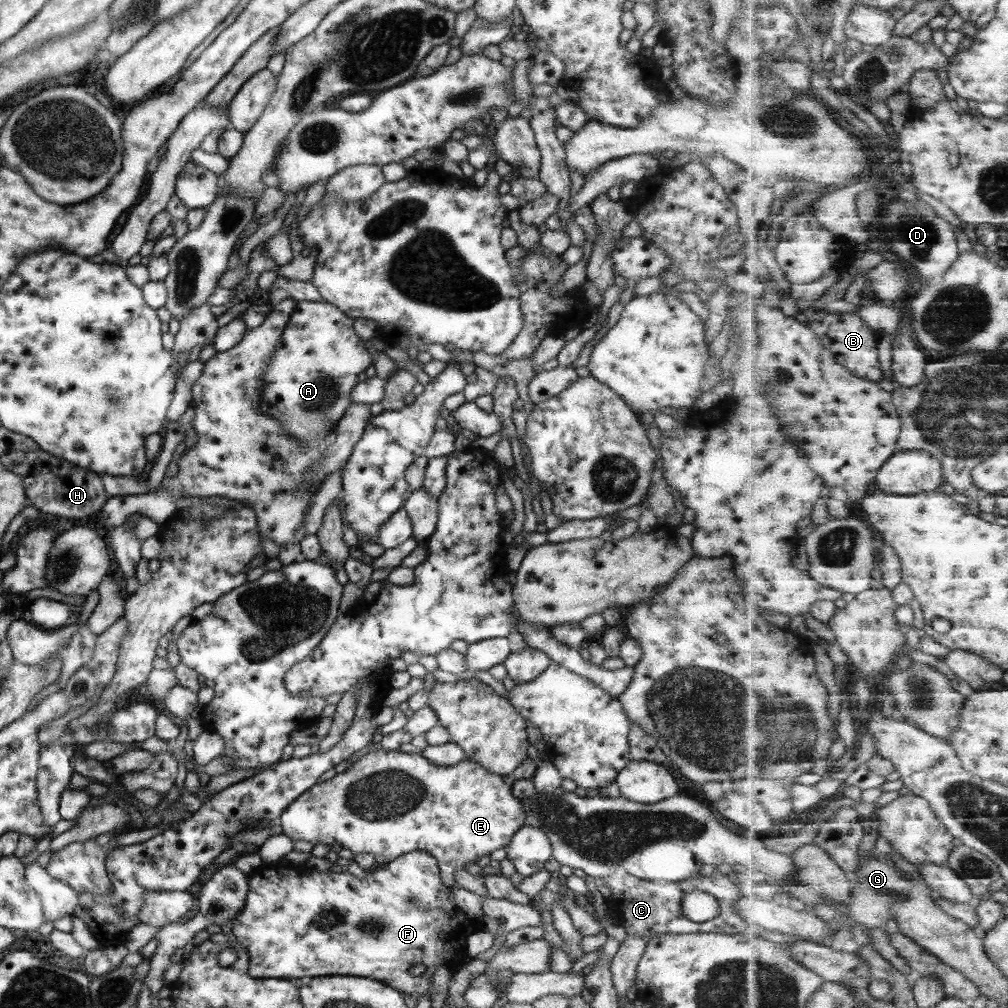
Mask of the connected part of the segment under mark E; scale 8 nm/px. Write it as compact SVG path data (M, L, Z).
M399 749L395 751L378 750L366 753L352 763L345 771L335 773L330 779L310 786L303 794L300 794L300 796L297 796L295 800L292 800L285 806L277 819L279 819L282 834L290 838L291 841L305 840L305 842L310 842L312 845L328 844L331 846L331 844L339 844L341 848L350 850L353 855L361 853L371 854L375 859L377 867L385 866L386 863L391 862L401 853L408 853L409 851L427 852L436 860L437 868L439 869L439 878L442 883L445 886L451 887L455 884L454 874L456 872L465 869L466 864L477 862L481 856L487 856L493 850L499 850L499 848L507 846L510 838L524 825L526 814L524 813L521 800L518 800L511 793L513 781L510 774L507 776L497 776L496 774L487 772L476 762L465 759L460 760L453 766L435 766L433 763L427 762L421 753L403 753Z

